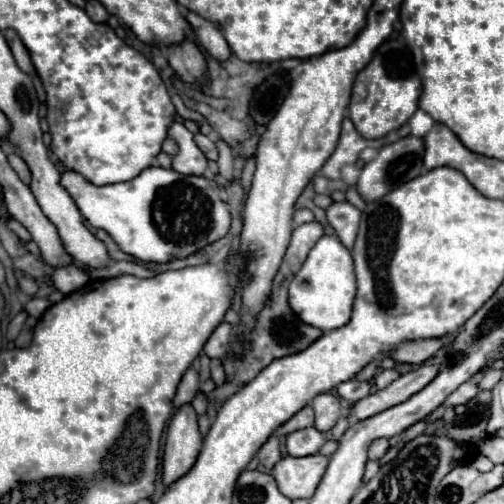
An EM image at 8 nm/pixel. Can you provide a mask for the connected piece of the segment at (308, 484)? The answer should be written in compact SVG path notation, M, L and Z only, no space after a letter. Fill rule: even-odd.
M320 453L308 457L284 457L280 459L270 475L276 479L278 489L288 499L310 499L322 481L328 467L328 459Z

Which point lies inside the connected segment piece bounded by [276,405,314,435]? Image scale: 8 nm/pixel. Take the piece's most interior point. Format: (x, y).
(305, 417)

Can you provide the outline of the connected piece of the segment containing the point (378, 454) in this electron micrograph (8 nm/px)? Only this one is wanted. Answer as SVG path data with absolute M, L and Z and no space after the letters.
M376 439L376 441L372 441L370 447L368 447L368 459L370 461L380 461L386 455L388 449L390 449L390 441L388 439Z

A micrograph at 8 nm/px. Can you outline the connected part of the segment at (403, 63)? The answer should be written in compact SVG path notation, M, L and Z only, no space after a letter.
M396 39L384 41L370 65L362 69L354 81L352 99L350 99L350 119L362 137L380 139L390 131L400 129L418 109L418 99L422 93L422 83L414 67L414 59L408 47Z

